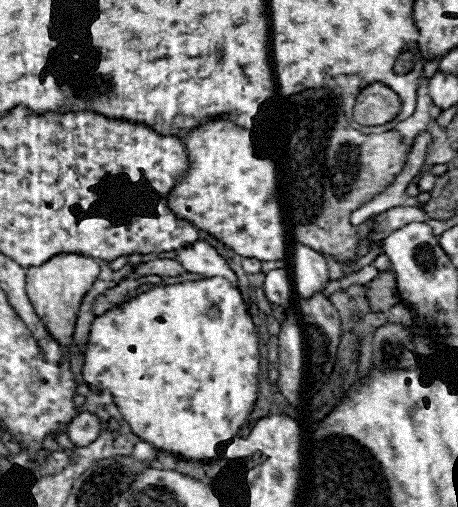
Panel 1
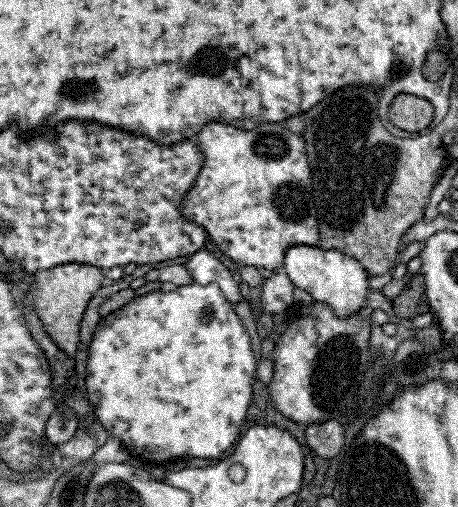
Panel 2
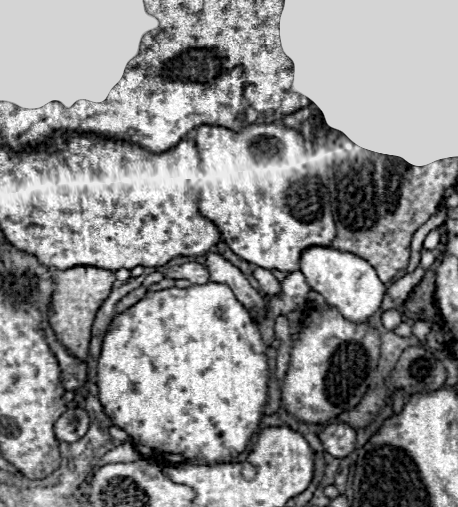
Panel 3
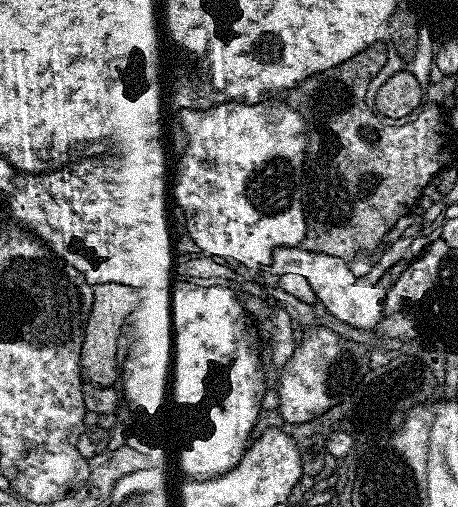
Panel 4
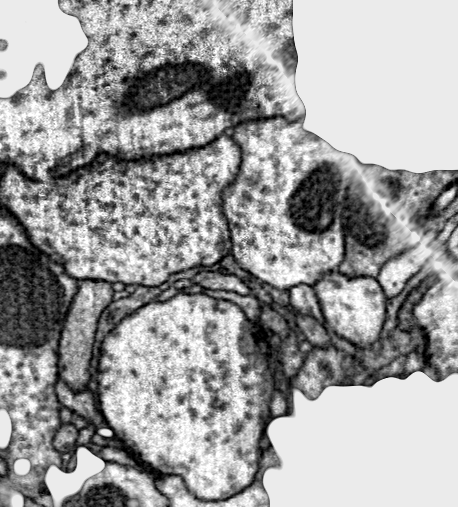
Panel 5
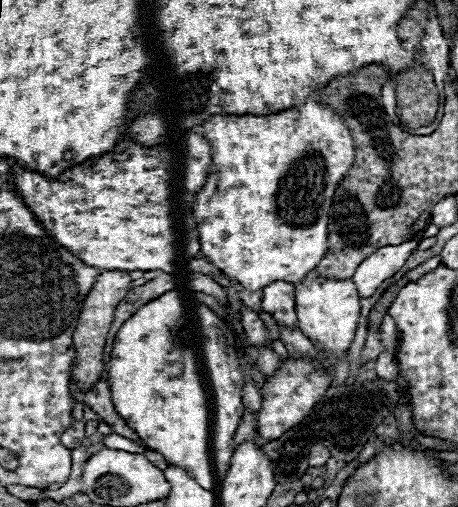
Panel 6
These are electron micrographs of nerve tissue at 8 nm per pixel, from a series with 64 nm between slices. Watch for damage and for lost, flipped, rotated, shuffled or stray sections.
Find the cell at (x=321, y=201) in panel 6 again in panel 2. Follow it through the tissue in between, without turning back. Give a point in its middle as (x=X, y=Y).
(x=254, y=196)

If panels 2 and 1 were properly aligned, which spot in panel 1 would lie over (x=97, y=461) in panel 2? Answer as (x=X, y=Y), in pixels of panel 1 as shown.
(x=126, y=466)

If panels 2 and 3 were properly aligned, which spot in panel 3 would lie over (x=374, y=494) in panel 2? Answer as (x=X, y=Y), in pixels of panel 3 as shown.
(x=384, y=492)

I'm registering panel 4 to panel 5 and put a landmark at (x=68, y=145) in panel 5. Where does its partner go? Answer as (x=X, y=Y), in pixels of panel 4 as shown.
(x=61, y=145)

